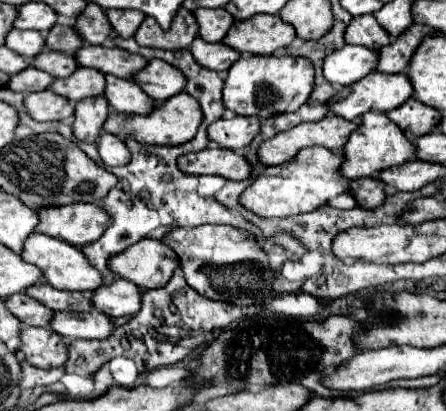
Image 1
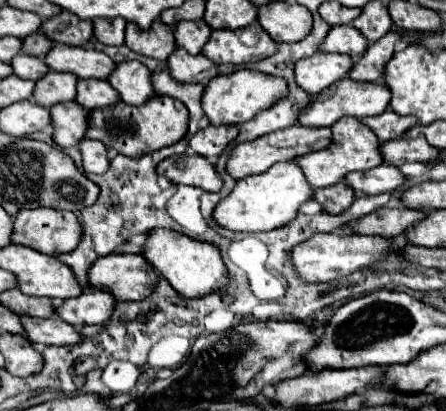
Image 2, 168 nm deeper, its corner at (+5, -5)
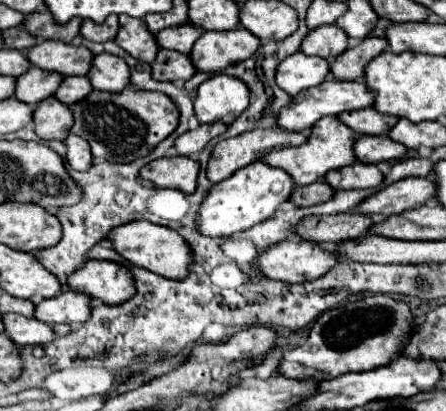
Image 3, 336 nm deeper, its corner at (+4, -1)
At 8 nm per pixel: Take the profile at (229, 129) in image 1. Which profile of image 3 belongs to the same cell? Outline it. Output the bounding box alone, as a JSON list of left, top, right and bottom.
[175,123,227,157]

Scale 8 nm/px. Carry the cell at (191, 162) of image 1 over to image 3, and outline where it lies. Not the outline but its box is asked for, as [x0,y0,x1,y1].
[139,157,199,193]

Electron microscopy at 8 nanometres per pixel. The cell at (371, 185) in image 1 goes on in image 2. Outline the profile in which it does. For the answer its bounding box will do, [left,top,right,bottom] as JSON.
[314,181,356,215]

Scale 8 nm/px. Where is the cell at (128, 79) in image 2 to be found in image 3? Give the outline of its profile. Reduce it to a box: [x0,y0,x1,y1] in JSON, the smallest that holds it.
[87,53,129,93]

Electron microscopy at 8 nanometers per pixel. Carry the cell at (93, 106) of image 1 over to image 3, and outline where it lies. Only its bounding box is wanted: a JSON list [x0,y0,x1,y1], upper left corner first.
[33,97,73,141]

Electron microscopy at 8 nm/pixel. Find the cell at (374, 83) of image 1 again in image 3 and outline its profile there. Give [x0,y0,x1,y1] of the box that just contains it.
[277,79,373,131]

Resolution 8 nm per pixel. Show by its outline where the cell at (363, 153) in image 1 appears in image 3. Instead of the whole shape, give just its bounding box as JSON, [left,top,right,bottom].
[259,117,357,185]

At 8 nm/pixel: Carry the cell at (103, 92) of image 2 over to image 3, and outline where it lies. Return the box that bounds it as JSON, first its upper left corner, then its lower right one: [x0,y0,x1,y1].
[55,77,91,105]

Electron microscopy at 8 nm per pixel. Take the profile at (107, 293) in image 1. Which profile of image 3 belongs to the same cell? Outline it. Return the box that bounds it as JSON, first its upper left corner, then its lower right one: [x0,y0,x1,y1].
[35,291,91,325]

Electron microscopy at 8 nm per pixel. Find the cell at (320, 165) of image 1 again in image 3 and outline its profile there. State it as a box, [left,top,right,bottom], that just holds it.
[195,161,293,237]

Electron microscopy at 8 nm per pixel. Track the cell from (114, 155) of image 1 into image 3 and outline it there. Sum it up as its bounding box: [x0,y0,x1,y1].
[63,135,93,171]

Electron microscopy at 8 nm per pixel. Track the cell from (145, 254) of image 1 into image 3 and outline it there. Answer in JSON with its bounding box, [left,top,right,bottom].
[67,261,135,305]

